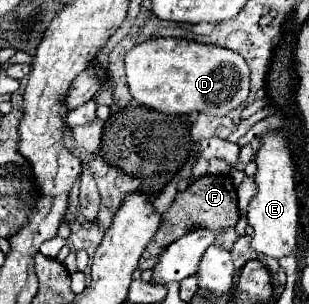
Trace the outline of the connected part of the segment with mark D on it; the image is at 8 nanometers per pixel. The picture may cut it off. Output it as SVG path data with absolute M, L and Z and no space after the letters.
M175 37L135 45L125 57L125 77L133 99L161 113L225 115L245 103L249 95L249 65L239 53Z

